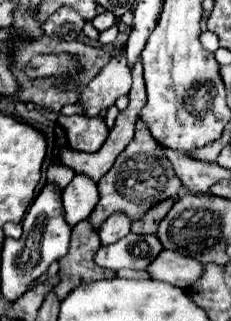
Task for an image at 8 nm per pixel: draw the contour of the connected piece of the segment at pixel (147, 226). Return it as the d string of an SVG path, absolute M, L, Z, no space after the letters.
M170 199L158 203L156 207L152 207L152 209L144 215L144 219L132 223L132 233L156 233L160 221L162 221L164 215L170 211L170 207L172 207L172 201L170 201Z

